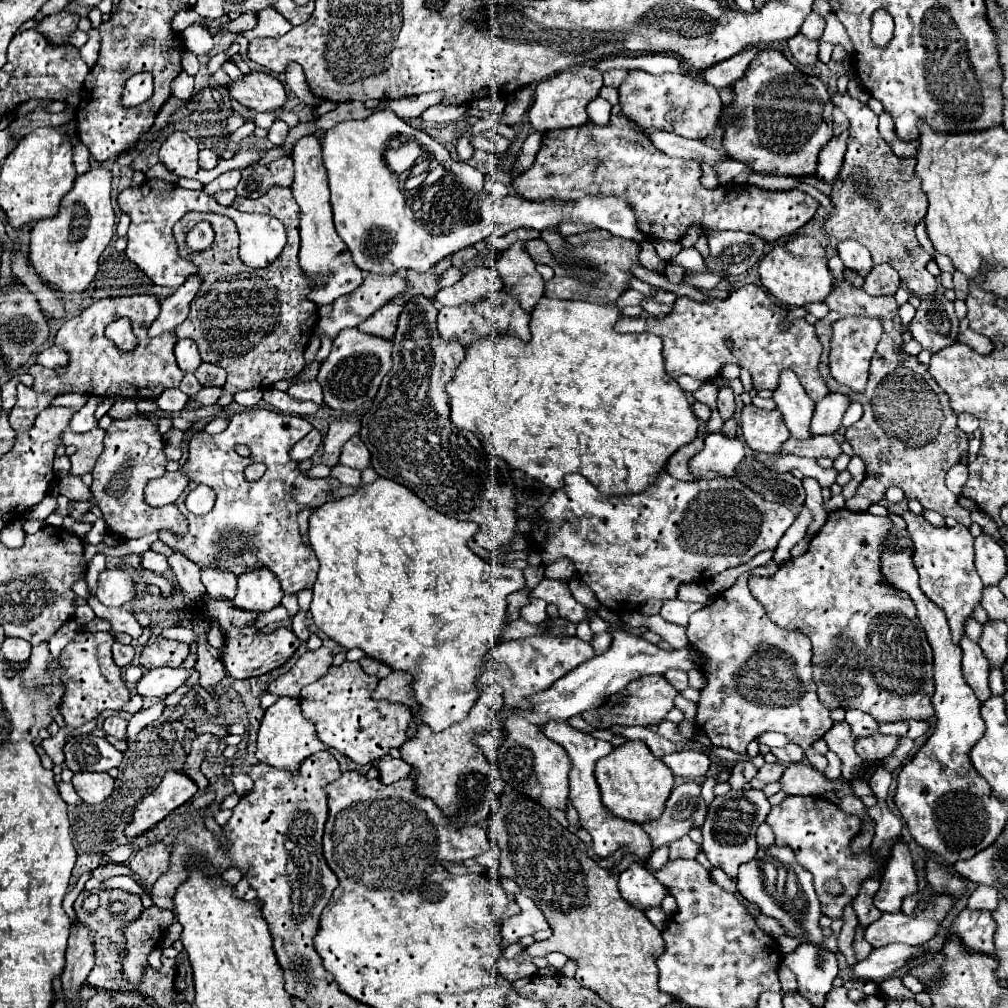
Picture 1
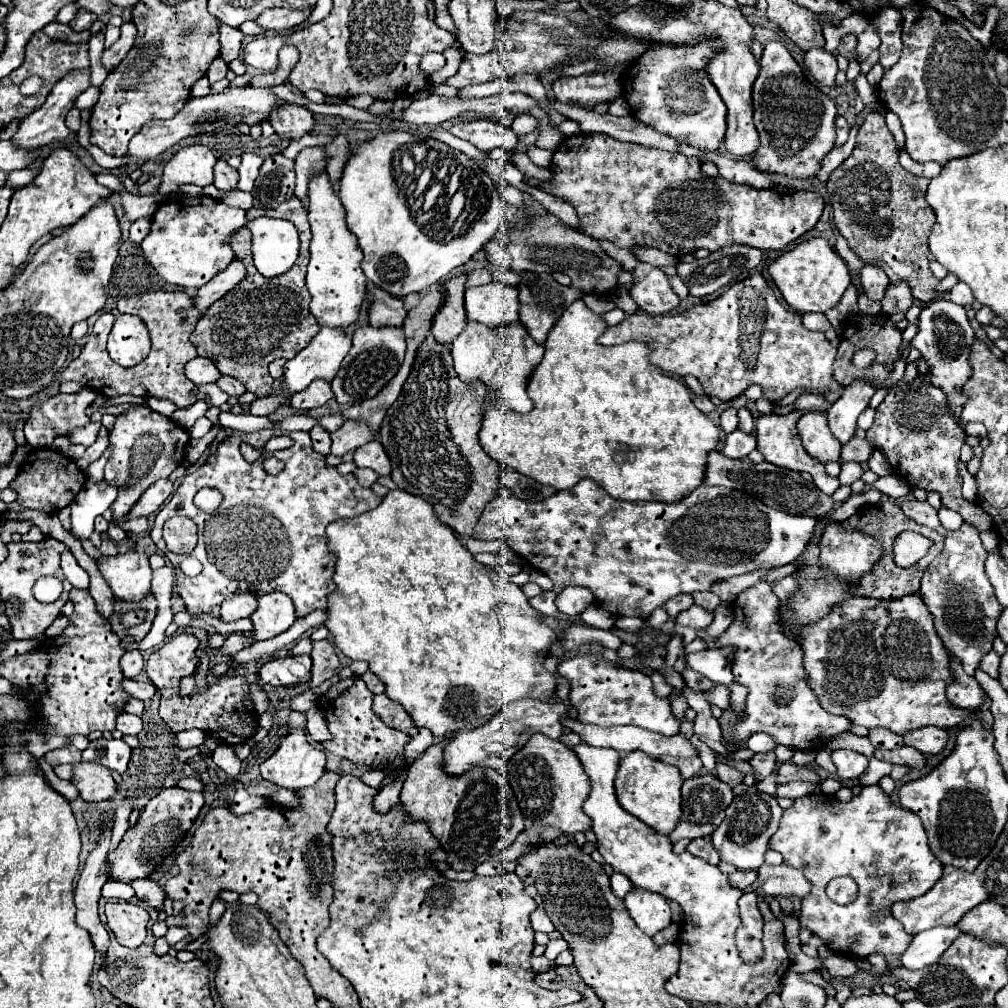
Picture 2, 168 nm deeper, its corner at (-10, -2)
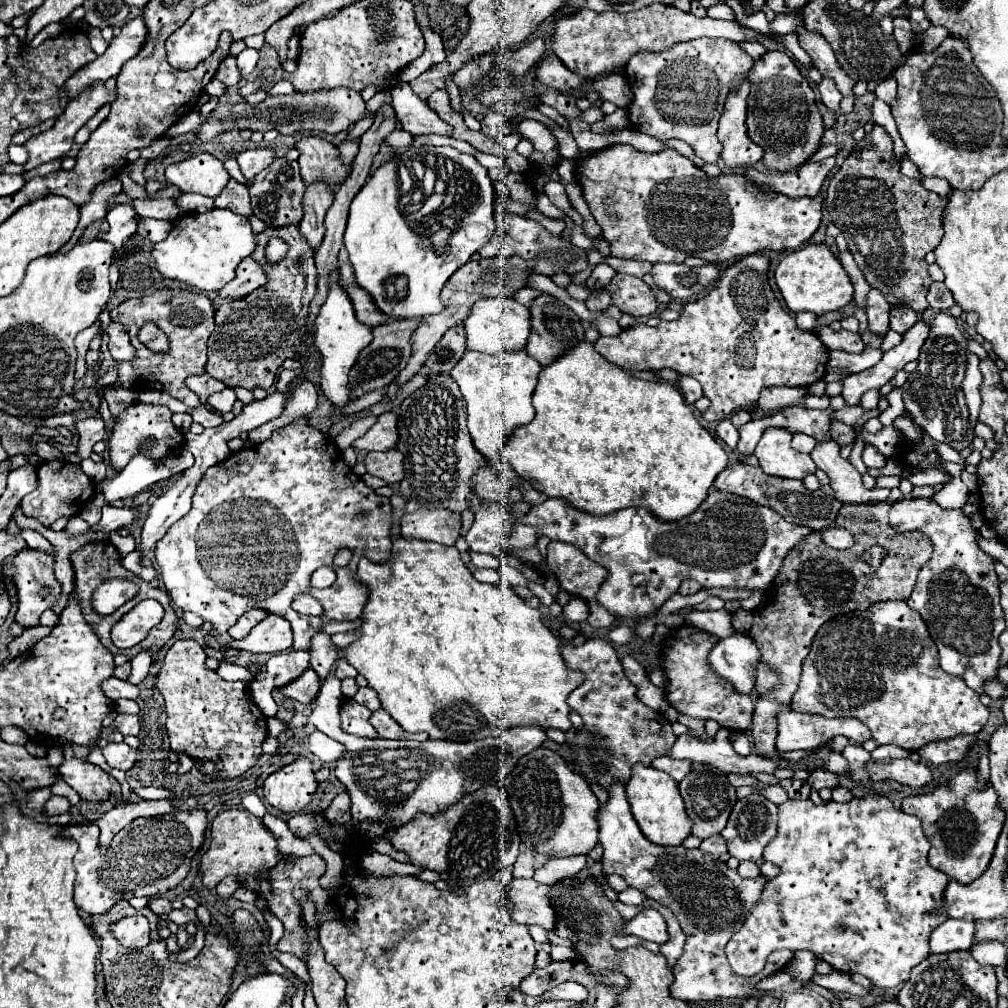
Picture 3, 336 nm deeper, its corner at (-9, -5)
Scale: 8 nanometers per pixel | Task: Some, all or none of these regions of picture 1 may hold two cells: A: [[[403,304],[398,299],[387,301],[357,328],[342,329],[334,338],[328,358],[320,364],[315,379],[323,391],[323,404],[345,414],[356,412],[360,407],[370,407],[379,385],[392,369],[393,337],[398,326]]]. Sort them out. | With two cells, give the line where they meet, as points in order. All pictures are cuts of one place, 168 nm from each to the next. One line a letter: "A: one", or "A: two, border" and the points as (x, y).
A: two, border (356, 328), (370, 335), (382, 336), (392, 340)

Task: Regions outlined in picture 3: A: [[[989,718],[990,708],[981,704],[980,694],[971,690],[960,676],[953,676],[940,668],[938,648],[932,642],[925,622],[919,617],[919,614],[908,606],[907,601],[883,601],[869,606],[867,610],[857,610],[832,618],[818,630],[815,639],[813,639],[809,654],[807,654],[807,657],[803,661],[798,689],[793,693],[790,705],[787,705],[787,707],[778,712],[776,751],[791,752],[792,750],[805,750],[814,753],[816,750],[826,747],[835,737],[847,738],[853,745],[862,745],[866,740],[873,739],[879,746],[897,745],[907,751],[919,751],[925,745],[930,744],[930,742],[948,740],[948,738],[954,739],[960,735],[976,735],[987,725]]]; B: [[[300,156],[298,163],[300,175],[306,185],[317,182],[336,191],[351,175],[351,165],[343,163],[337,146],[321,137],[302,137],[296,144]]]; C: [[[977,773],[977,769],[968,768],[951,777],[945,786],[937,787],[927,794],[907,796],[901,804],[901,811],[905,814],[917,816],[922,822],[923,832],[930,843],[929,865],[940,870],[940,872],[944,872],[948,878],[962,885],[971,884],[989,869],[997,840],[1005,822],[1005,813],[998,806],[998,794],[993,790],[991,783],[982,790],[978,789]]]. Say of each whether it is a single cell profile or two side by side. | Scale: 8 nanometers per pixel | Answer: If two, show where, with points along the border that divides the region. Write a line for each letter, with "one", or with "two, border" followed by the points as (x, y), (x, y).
A: two, border (790, 705), (795, 711), (818, 714), (822, 717), (855, 717), (866, 725), (871, 738)
B: one
C: one

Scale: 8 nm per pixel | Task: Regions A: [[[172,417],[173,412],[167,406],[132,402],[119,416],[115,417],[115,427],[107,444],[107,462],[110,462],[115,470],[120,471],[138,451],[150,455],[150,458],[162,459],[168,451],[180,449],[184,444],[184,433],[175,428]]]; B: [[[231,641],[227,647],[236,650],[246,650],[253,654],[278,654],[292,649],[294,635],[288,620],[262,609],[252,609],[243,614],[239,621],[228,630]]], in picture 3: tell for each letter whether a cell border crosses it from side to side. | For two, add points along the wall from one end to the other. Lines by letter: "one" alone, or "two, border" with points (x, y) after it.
A: one
B: two, border (269, 613), (247, 635), (240, 639), (231, 639)

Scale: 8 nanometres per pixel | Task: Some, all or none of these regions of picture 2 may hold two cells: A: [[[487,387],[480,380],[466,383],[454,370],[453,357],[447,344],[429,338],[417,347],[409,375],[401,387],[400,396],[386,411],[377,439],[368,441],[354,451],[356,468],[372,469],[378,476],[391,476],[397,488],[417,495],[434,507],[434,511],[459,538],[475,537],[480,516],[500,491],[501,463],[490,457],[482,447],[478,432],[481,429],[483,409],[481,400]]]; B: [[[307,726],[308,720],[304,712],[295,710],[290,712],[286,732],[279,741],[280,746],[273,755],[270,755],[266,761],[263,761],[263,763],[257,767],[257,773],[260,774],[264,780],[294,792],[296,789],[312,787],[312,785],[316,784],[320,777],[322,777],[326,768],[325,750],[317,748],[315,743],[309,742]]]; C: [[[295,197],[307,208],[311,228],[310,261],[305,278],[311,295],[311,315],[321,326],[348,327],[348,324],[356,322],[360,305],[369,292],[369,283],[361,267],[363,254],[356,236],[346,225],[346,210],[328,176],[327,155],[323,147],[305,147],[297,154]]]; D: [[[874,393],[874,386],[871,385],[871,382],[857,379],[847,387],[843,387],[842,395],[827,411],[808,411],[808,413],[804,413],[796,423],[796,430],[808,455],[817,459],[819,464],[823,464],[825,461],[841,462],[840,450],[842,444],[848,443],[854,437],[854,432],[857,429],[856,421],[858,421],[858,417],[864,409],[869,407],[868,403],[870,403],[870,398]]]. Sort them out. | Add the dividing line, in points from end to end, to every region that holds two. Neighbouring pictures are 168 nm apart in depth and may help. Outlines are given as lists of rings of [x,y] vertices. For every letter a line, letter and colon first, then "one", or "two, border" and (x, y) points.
A: two, border (377, 439), (390, 461), (391, 475)
B: one
C: two, border (326, 170), (314, 171), (308, 177), (307, 207)
D: two, border (827, 411), (826, 422), (828, 429), (841, 444)

